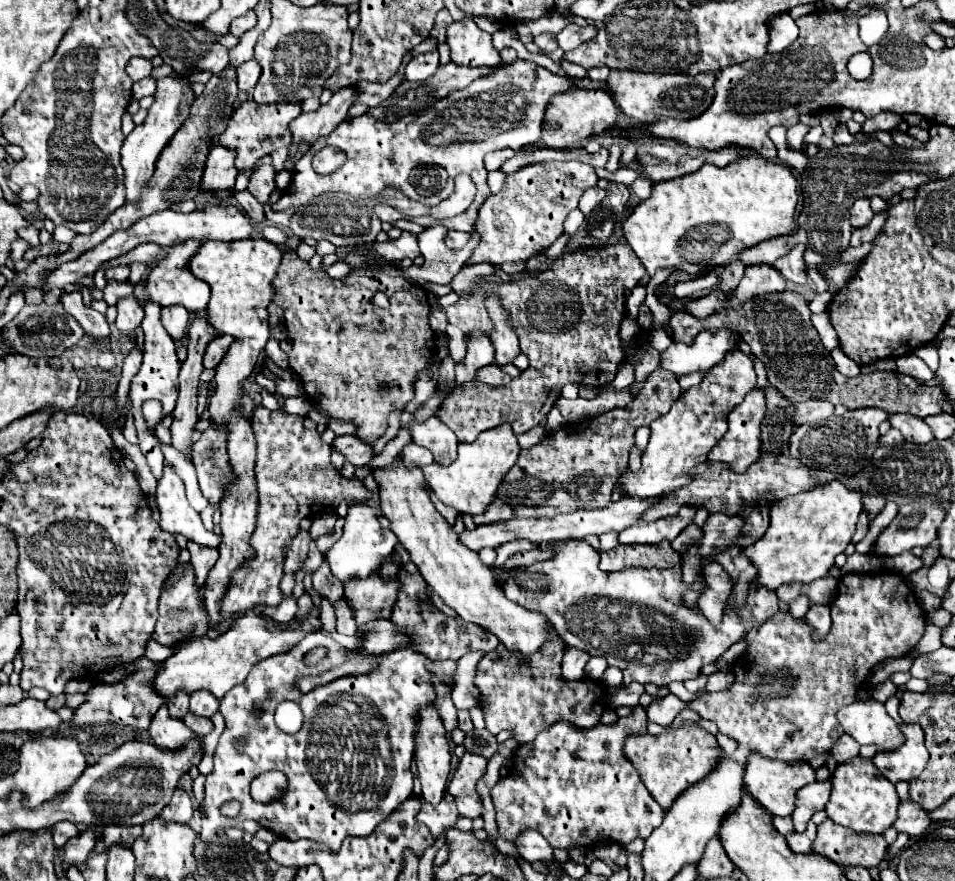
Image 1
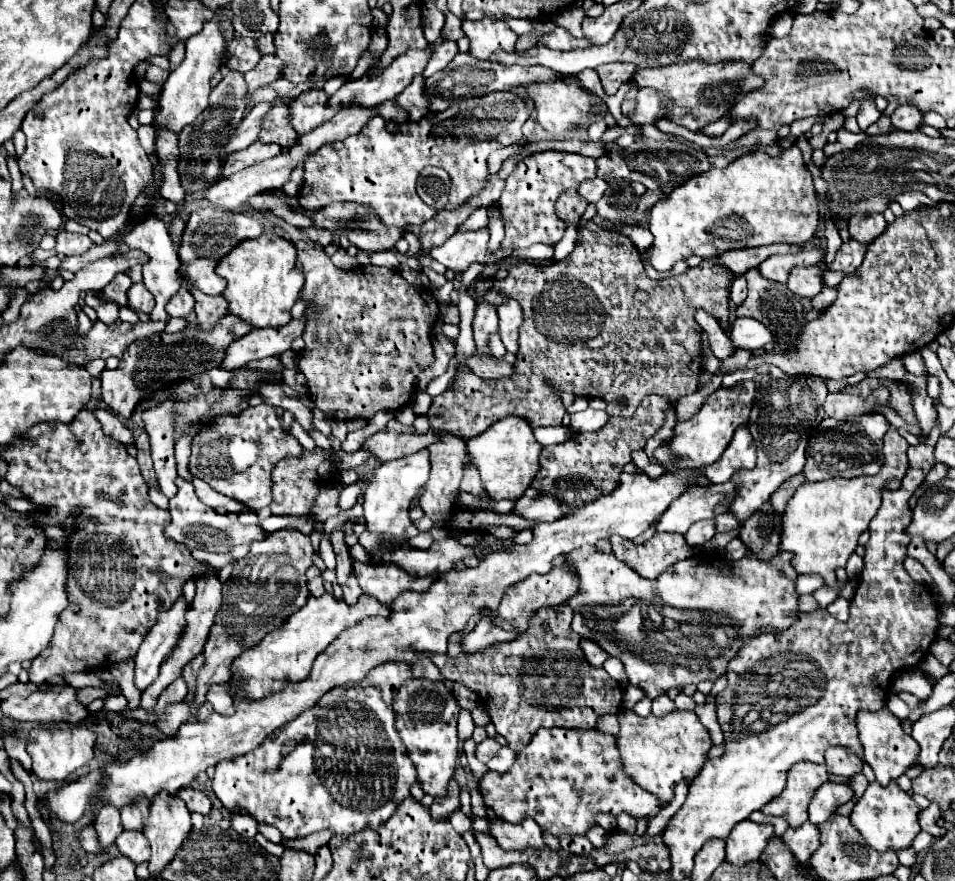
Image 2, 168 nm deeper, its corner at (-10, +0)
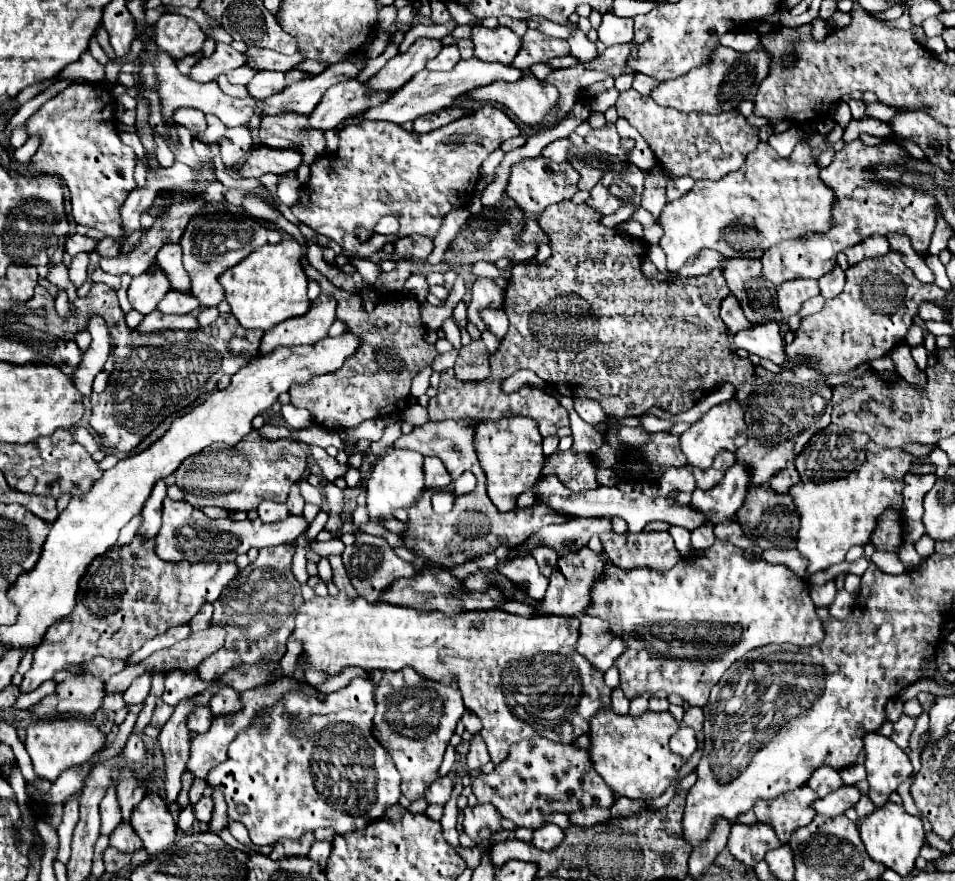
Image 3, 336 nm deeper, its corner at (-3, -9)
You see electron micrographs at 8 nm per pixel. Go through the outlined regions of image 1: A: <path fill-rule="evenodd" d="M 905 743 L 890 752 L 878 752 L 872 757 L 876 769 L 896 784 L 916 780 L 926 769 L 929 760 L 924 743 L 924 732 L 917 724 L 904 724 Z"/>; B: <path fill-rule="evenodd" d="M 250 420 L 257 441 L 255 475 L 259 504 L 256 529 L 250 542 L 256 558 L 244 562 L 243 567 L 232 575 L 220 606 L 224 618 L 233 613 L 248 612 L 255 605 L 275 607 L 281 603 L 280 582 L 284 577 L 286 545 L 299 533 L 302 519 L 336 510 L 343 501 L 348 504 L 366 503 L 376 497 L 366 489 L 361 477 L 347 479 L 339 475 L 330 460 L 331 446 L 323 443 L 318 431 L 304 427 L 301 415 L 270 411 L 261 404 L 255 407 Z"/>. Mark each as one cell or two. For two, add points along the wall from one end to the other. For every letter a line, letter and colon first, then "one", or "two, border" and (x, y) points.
A: one
B: one

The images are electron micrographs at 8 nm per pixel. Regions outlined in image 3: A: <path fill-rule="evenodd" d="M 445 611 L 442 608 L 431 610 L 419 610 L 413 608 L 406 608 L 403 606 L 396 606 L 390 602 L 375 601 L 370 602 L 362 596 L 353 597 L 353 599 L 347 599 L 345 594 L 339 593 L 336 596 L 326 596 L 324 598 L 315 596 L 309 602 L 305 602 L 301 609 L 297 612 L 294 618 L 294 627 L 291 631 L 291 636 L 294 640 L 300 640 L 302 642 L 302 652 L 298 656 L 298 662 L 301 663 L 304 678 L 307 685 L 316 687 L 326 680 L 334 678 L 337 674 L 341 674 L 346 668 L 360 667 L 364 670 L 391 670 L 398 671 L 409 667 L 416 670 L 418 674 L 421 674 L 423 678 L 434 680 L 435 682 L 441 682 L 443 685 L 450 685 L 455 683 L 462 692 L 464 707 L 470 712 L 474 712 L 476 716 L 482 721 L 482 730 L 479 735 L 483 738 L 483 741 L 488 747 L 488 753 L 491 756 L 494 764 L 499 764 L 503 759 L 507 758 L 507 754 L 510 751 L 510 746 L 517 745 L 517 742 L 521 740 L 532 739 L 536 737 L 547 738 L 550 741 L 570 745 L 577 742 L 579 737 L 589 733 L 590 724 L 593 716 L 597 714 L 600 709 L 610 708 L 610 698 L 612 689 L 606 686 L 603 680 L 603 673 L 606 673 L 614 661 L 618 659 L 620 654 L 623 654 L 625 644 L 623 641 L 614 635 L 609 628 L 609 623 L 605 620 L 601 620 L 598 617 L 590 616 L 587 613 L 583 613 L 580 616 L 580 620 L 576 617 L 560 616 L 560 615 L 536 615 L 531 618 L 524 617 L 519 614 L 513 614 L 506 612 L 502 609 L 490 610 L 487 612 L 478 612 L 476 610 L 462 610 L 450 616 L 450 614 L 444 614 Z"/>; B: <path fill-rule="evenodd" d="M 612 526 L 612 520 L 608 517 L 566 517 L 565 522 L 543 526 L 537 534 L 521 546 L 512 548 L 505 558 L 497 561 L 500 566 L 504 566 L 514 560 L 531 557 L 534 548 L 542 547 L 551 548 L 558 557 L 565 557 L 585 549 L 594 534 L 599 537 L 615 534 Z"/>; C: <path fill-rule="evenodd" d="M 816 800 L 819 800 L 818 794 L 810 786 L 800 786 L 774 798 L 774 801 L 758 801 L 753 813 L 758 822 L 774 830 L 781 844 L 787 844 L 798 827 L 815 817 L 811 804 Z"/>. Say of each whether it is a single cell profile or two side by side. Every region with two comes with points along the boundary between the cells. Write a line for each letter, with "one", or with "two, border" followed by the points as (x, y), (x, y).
A: two, border (579, 620), (575, 649), (591, 665), (603, 672)
B: one
C: one

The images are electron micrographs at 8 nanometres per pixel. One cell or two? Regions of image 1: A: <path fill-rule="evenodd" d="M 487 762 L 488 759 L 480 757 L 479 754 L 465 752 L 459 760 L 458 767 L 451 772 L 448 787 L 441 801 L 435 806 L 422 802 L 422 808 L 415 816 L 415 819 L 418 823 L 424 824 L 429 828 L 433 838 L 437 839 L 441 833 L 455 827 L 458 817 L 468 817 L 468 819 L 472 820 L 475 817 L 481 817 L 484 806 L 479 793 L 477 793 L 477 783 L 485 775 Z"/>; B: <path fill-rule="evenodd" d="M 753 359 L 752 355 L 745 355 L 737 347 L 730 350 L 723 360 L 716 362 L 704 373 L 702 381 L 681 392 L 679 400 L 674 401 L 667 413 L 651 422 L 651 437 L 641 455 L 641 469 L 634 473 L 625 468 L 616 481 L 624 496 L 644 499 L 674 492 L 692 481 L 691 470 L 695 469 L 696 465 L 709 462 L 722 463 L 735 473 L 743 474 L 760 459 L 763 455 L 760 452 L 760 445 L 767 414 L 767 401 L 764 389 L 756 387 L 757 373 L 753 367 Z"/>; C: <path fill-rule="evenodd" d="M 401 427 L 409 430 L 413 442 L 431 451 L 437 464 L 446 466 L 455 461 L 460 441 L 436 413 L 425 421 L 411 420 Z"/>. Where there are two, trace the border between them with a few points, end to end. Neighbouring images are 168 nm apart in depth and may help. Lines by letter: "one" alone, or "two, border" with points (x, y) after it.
A: two, border (445, 792), (452, 797), (458, 816)
B: two, border (755, 385), (727, 416), (727, 430), (708, 453), (707, 457), (710, 461)
C: one

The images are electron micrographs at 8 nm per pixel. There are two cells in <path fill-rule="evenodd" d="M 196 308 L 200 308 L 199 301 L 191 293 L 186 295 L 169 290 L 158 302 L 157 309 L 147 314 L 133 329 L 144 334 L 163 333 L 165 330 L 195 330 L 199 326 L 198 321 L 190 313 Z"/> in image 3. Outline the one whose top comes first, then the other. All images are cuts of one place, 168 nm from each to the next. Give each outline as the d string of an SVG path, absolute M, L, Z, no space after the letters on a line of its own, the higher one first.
M175 290L166 292L158 302L157 309L166 315L183 315L191 313L199 307L199 301L191 293L181 293Z
M155 309L153 313L147 314L145 318L133 327L138 333L151 334L163 333L165 330L195 330L198 328L197 319L191 315L166 315Z

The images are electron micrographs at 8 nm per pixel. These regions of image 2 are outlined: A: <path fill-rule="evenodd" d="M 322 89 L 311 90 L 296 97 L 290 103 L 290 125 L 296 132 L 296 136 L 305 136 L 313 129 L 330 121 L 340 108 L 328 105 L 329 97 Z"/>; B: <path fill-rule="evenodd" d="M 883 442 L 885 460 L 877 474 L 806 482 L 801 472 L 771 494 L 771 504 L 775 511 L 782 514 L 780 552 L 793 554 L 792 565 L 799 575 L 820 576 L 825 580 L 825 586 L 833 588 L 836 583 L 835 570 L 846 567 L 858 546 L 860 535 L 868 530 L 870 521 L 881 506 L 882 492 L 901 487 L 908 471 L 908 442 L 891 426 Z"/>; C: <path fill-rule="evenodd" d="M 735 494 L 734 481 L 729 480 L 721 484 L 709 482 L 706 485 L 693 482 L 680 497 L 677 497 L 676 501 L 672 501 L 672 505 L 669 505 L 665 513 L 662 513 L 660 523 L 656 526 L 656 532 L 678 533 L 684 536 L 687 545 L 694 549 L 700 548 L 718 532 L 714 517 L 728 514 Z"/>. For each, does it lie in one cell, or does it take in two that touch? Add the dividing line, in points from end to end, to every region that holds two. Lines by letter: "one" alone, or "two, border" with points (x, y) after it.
A: one
B: two, border (805, 482), (788, 499), (783, 513)
C: two, border (713, 518), (698, 520), (684, 533), (684, 536)

